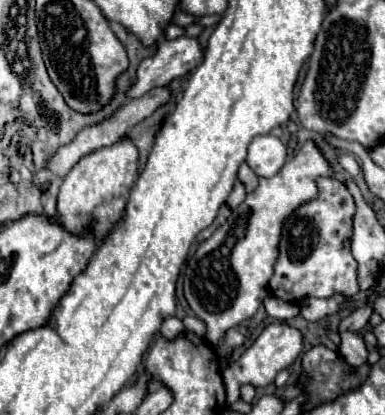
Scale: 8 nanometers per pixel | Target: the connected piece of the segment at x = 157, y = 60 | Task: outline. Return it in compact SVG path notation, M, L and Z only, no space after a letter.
M179 36L175 40L161 40L155 54L143 58L137 68L137 80L127 90L127 98L139 98L151 88L167 86L173 78L181 78L203 62L201 46L195 38Z

